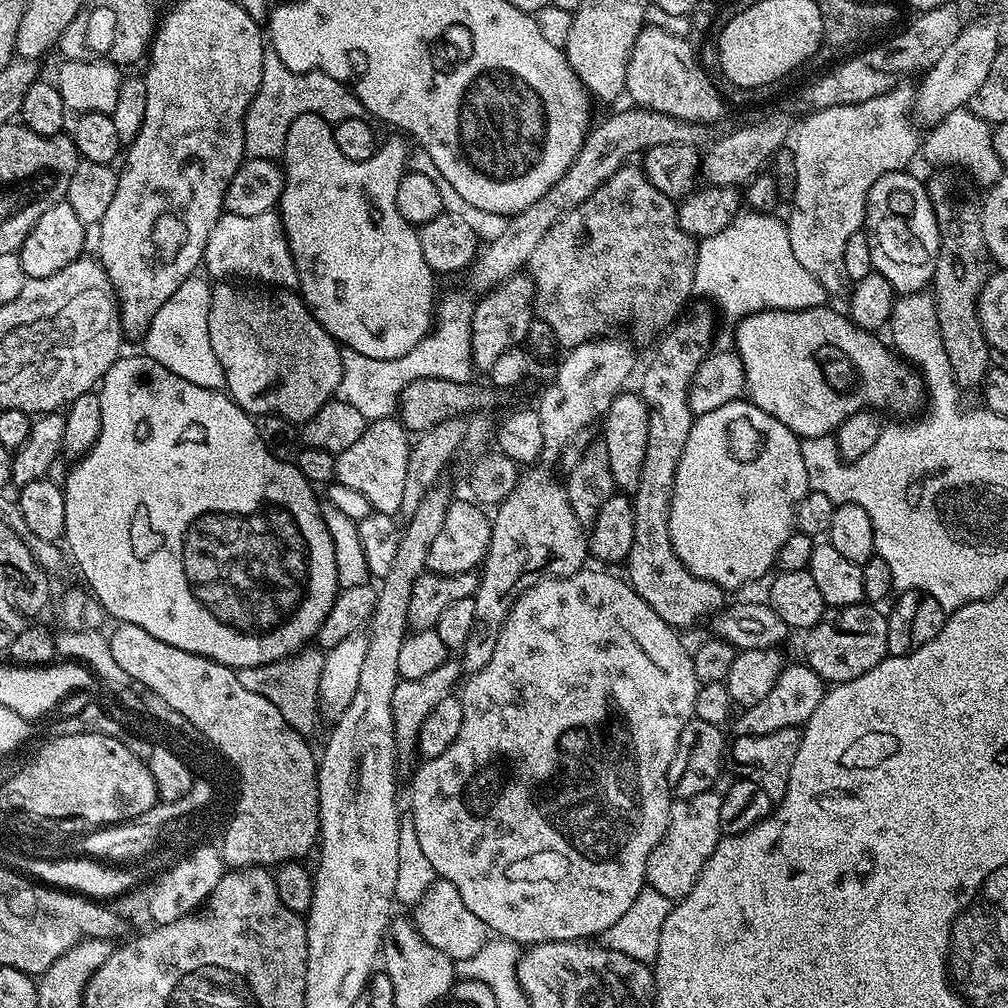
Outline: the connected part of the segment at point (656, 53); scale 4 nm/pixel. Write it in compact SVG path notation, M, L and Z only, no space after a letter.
M643 28L630 50L624 83L626 96L632 99L629 101L635 107L649 108L658 114L712 126L715 120L724 116L724 100L688 43L685 37L666 34L666 30L661 28Z

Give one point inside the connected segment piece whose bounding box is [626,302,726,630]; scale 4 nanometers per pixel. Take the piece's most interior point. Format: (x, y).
(681, 599)

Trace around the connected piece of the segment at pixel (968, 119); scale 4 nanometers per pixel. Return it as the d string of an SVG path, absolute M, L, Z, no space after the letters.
M961 107L952 113L945 114L944 117L933 123L928 130L928 137L925 135L922 140L922 156L925 156L930 163L944 164L940 166L947 166L952 170L963 170L980 186L996 184L1000 175L1006 171L1006 166L998 158L998 154L992 145L993 125L988 124L982 118L978 118L967 107Z

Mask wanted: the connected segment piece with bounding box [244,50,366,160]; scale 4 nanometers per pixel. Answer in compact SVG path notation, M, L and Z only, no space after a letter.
M268 50L264 54L264 65L262 66L262 82L258 86L258 94L254 102L250 102L248 113L244 119L244 151L254 160L276 160L284 155L284 143L286 134L294 122L302 114L318 114L322 119L327 120L329 124L335 126L346 118L365 119L366 113L362 102L352 93L347 84L338 82L330 78L327 72L319 70L314 72L292 72L278 58L278 54Z

